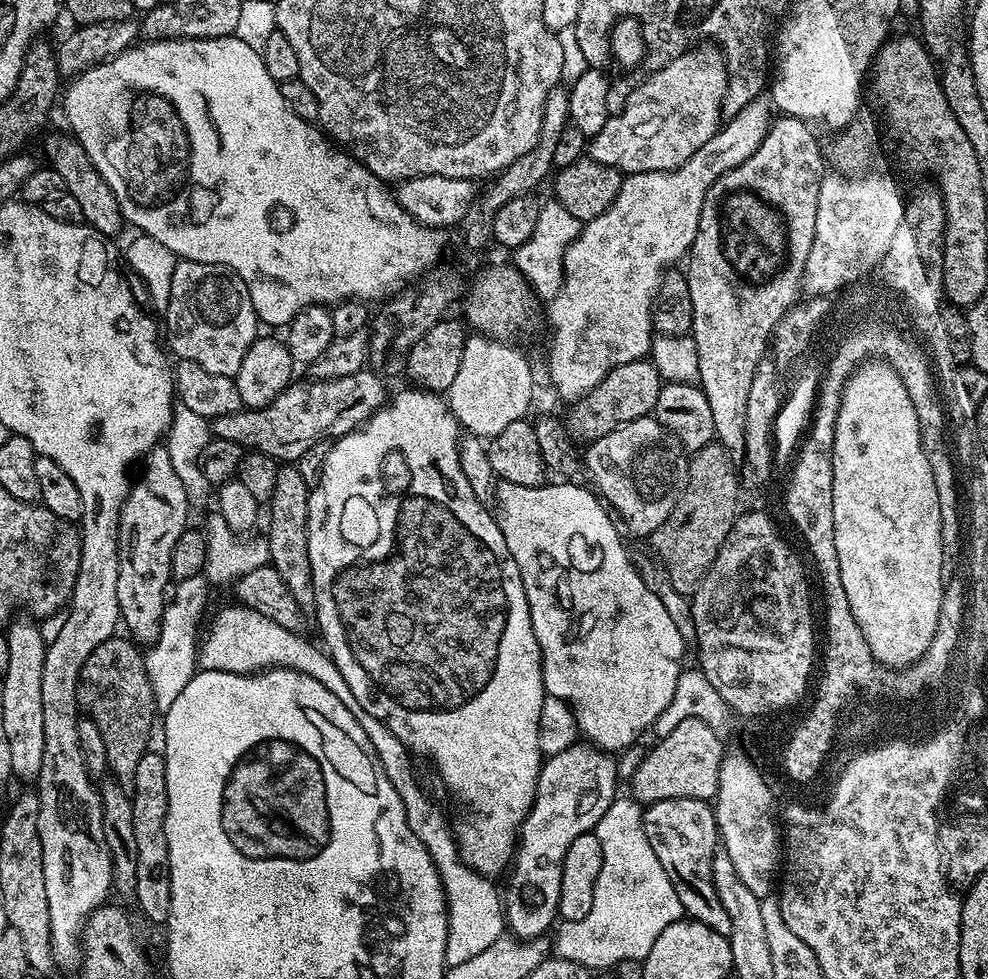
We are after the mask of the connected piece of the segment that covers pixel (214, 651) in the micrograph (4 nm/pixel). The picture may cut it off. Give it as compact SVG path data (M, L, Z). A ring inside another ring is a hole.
M235 606L224 608L216 616L212 629L207 629L202 640L202 664L210 672L239 672L255 674L269 668L292 668L295 672L314 678L314 682L322 682L346 710L362 708L362 702L350 690L346 678L342 678L342 670L328 655L319 643L311 644L307 635L286 630L286 626L278 626L278 622L270 622L258 610Z

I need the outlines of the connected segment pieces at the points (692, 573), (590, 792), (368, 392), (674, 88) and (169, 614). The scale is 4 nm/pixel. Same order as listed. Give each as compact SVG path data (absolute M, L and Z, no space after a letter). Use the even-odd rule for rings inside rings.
M718 442L702 446L691 453L688 461L688 482L674 510L650 537L652 548L668 575L668 584L684 598L691 597L707 574L709 566L717 563L716 555L732 529L738 515L736 499L742 493L742 480L733 457Z
M575 742L541 763L536 797L518 833L514 859L507 873L508 889L504 888L502 892L504 919L511 935L522 940L534 940L537 936L545 935L557 923L560 910L558 898L562 890L562 870L558 865L566 858L570 842L574 842L578 834L593 831L602 814L606 814L612 801L617 799L616 764L612 760L615 759L609 753L587 742Z
M371 370L346 374L344 378L293 382L264 408L211 417L210 432L217 440L234 442L239 448L273 456L277 462L296 462L313 451L323 436L339 438L354 432L380 408L385 407L384 384Z
M696 46L685 50L681 56L675 56L666 66L645 75L645 80L627 93L624 106L619 112L609 115L606 126L598 135L591 137L590 156L598 163L614 167L623 174L634 172L665 172L677 168L694 154L721 127L720 107L723 109L728 94L728 72L724 66L724 57L715 47Z
M199 574L179 581L175 588L164 608L160 633L145 653L147 676L154 690L156 709L162 714L168 712L175 699L178 698L178 694L182 694L182 690L198 671L199 640L202 636L200 619L203 618L204 607L208 604L210 584L203 575Z

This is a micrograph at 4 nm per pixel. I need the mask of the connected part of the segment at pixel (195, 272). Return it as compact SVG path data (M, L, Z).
M177 259L166 315L166 344L171 355L180 360L198 362L198 366L210 370L210 374L235 378L246 352L258 339L258 321L254 302L250 302L250 290L246 290L246 282L242 282L237 272L221 264Z

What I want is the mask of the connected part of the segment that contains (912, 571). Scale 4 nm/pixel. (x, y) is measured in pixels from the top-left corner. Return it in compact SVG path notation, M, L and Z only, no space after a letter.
M869 358L848 376L842 390L841 405L838 406L838 420L834 426L832 465L834 466L834 550L838 550L842 590L846 590L850 610L870 646L874 659L885 665L911 665L918 661L916 659L923 652L925 655L929 651L930 640L938 623L939 607L942 604L946 583L946 575L944 576L946 549L942 538L944 514L940 506L938 486L934 486L934 470L928 461L928 453L924 451L924 438L918 422L918 414L910 402L910 394L904 385L904 376L888 360Z

